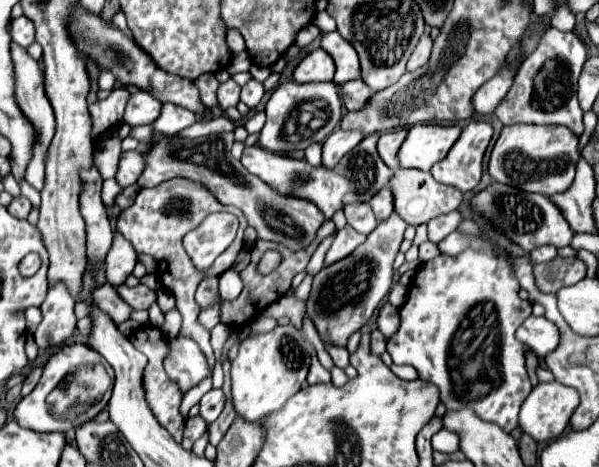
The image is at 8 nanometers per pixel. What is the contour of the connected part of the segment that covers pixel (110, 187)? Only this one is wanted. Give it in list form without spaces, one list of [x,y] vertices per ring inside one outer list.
[[[115,178],[103,182],[103,204],[107,206],[107,210],[109,210],[111,206],[115,206],[115,196],[119,196],[121,190],[123,190],[123,188],[117,184]]]

